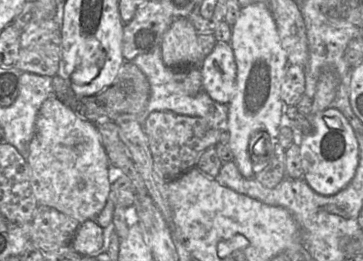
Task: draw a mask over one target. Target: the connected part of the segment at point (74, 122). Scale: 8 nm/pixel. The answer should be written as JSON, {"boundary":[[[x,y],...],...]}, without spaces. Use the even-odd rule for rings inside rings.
{"boundary":[[[55,97],[41,105],[27,163],[38,205],[54,208],[80,224],[95,220],[104,209],[110,191],[109,159],[94,123],[79,118]]]}

